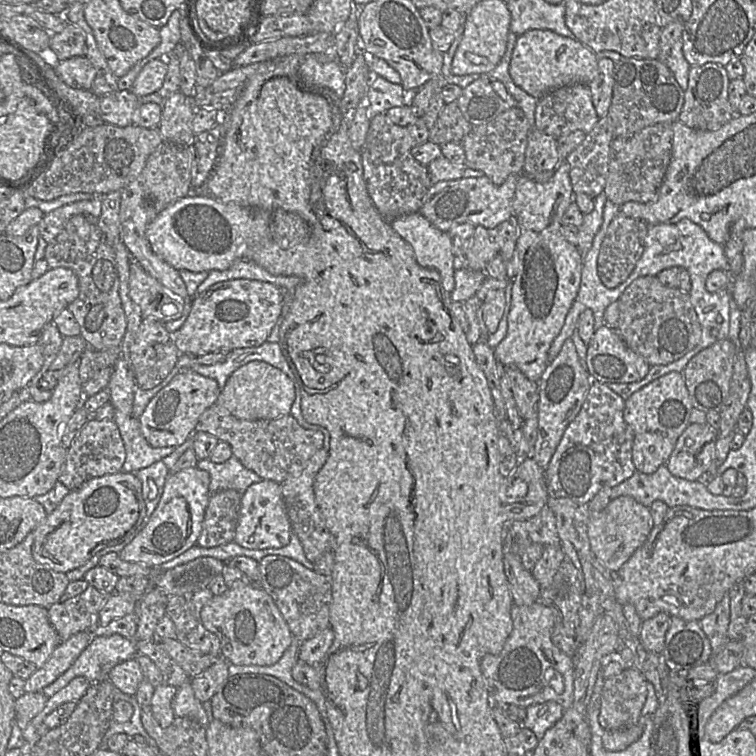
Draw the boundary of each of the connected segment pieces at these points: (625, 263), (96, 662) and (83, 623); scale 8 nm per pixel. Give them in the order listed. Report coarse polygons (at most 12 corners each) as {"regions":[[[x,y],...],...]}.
{"regions":[[[619,212],[597,271],[614,289],[634,270],[648,224]],[[94,635],[75,662],[41,692],[50,698],[78,676],[107,679],[135,658],[135,639]],[[71,581],[47,609],[61,641],[93,631],[111,594]]]}

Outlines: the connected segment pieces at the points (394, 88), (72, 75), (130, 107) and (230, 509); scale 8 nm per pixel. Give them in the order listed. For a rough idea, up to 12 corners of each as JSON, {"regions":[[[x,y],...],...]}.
{"regions":[[[373,76],[365,98],[369,119],[403,106],[401,84]],[[86,56],[54,61],[68,86],[91,89],[95,69]],[[131,89],[100,99],[105,123],[134,124],[139,97]],[[242,494],[210,496],[196,545],[234,542]]]}

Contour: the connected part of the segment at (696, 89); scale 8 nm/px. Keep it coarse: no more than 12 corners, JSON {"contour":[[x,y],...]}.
{"contour":[[691,66],[678,121],[721,128],[735,116],[724,66]]}

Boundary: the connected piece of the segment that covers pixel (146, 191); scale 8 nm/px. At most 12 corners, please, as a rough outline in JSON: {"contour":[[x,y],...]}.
{"contour":[[163,142],[121,190],[132,259],[192,305],[178,270],[151,249],[149,224],[192,194],[192,146]]}

